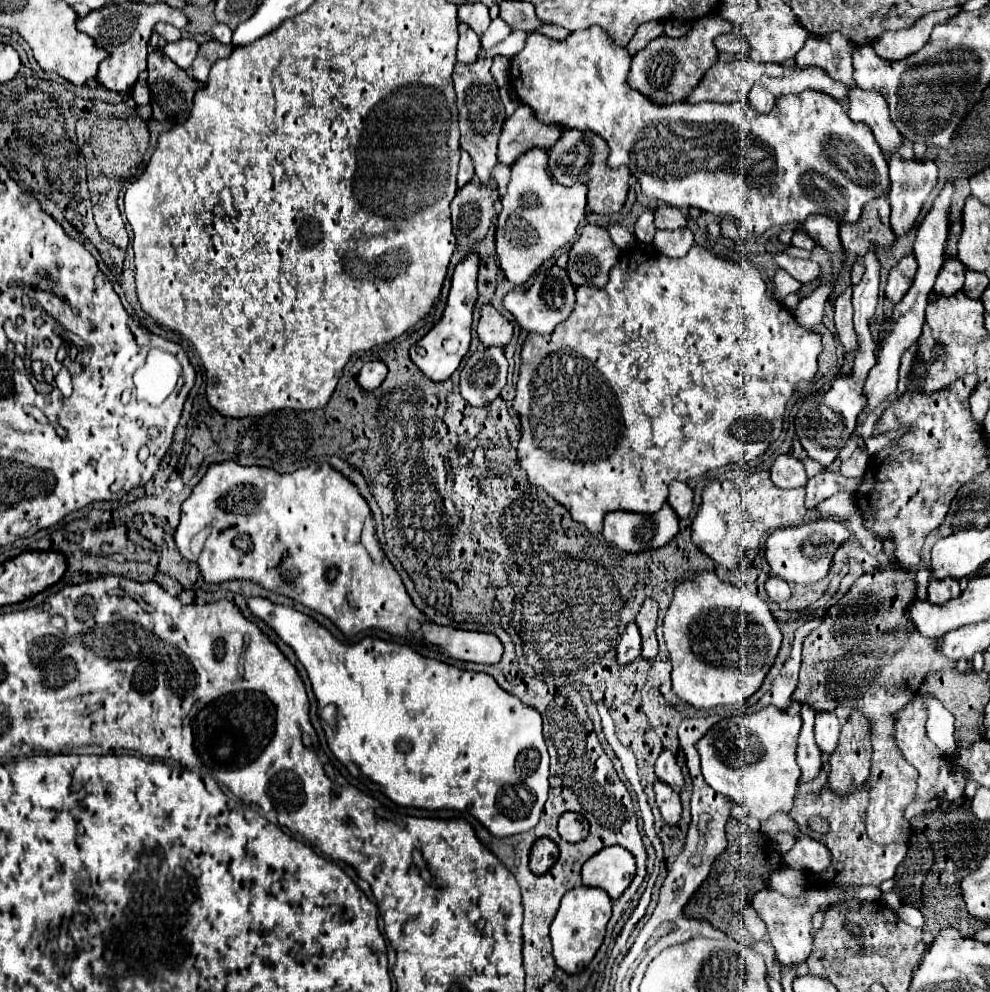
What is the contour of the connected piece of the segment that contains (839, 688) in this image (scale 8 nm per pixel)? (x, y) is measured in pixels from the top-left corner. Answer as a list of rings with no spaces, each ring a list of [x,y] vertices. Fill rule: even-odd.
[[[888,564],[886,568],[876,568],[874,572],[860,576],[846,592],[846,596],[842,596],[834,606],[828,608],[820,626],[806,636],[802,648],[800,680],[792,694],[794,702],[808,704],[816,712],[832,712],[840,720],[848,720],[852,712],[862,712],[870,720],[872,766],[870,778],[866,782],[870,798],[866,810],[866,830],[876,844],[908,842],[910,838],[910,824],[906,822],[904,810],[914,800],[918,770],[906,762],[902,750],[894,740],[896,718],[900,710],[910,702],[910,698],[918,694],[924,678],[929,673],[953,668],[957,662],[950,660],[938,650],[941,638],[922,638],[914,634],[914,626],[910,626],[910,620],[906,618],[906,602],[910,602],[910,598],[916,598],[916,580],[914,574],[906,568],[894,570]]]

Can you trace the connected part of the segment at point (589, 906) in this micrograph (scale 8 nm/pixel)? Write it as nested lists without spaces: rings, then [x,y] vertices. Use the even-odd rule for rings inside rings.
[[[578,886],[566,892],[558,908],[558,914],[550,926],[550,938],[552,938],[552,948],[554,948],[554,958],[558,968],[566,970],[566,974],[582,972],[596,956],[604,940],[606,924],[610,916],[612,916],[612,902],[604,890]]]

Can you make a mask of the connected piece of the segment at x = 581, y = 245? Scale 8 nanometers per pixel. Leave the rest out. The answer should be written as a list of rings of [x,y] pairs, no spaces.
[[[586,224],[580,238],[570,248],[568,276],[572,284],[602,288],[608,280],[608,272],[618,264],[620,248],[610,240],[606,228]]]

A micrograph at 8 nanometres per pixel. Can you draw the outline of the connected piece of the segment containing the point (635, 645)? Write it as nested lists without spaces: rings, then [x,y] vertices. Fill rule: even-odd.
[[[630,622],[622,634],[622,640],[618,644],[618,662],[622,664],[630,664],[632,660],[636,660],[640,656],[640,630],[636,626],[636,622]]]

